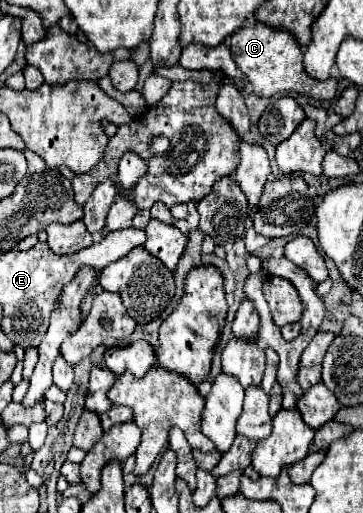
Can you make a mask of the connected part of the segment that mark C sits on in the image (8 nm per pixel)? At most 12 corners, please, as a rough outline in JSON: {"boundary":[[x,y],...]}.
{"boundary":[[242,27],[232,59],[258,97],[336,97],[336,81],[304,73],[288,31]]}

